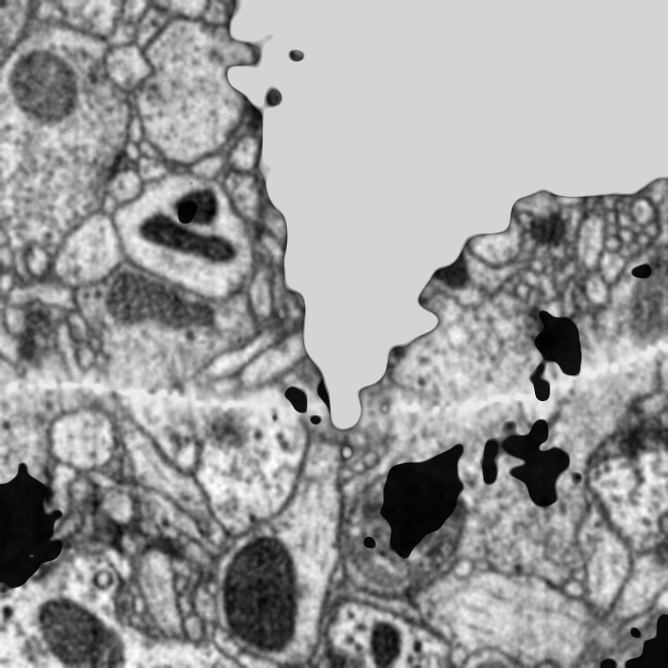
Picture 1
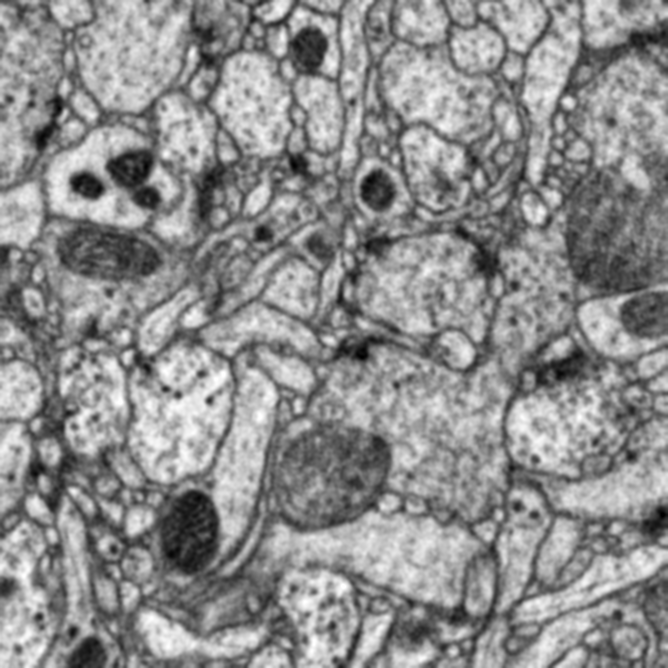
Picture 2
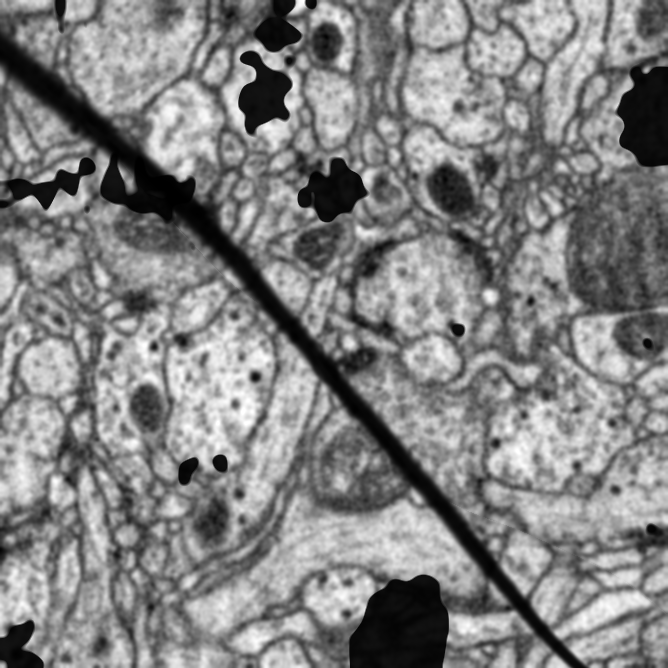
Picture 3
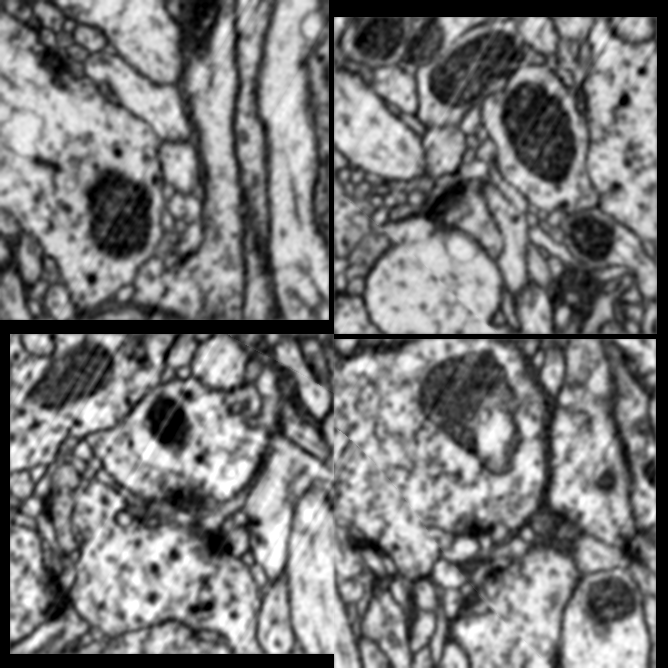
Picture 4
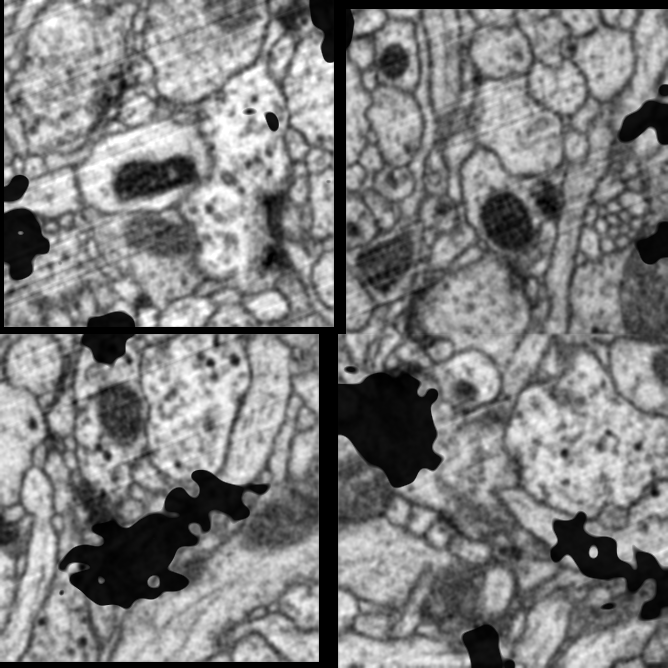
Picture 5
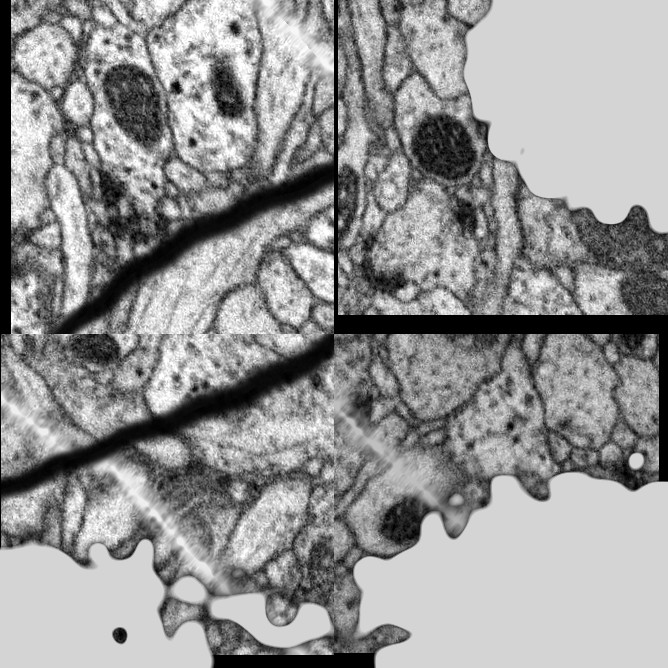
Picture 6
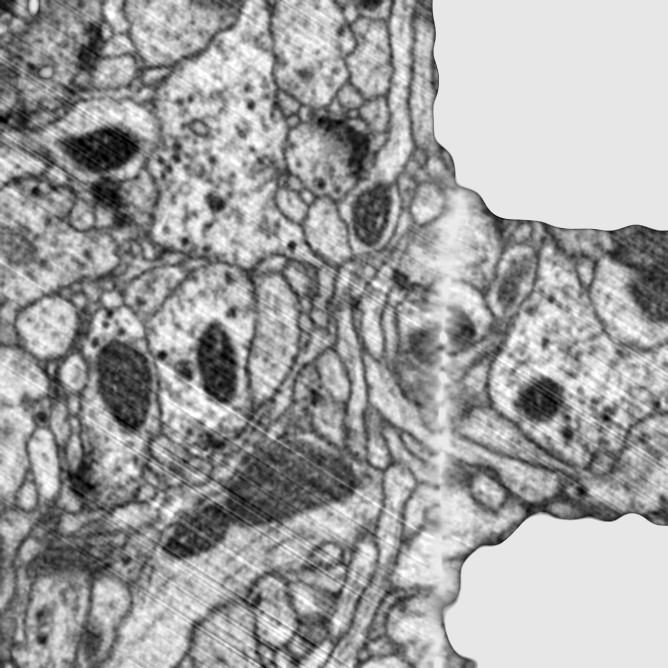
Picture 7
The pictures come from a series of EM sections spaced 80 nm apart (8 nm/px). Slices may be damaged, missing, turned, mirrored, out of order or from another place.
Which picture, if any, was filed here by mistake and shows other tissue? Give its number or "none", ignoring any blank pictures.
4

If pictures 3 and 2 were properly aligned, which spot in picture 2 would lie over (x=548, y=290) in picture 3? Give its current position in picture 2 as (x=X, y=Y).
(x=549, y=278)

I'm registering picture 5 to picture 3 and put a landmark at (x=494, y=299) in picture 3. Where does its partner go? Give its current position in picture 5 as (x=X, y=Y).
(x=546, y=332)

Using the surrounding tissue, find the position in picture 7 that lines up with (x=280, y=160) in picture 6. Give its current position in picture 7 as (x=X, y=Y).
(x=258, y=436)

